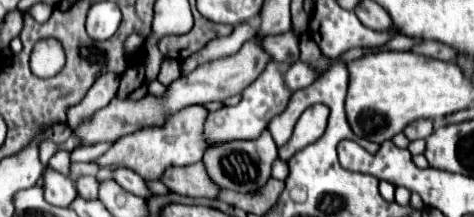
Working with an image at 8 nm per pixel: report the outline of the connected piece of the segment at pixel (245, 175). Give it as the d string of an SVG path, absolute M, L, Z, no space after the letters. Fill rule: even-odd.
M264 132L260 138L252 142L228 142L220 146L210 146L204 152L204 164L214 182L218 182L226 190L236 190L248 194L250 190L260 190L272 178L272 164L278 160L278 146L272 140L270 132Z

